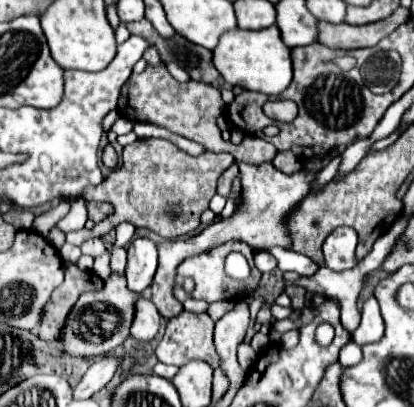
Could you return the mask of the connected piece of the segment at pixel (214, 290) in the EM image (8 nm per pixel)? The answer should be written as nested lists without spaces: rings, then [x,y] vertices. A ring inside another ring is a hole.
[[[228,241],[228,243],[220,245],[220,247],[214,247],[214,249],[208,251],[208,253],[202,253],[202,255],[196,255],[196,257],[190,257],[190,259],[182,261],[180,267],[177,269],[173,291],[181,303],[188,299],[188,297],[192,297],[192,299],[204,299],[204,301],[212,303],[212,301],[222,301],[222,299],[236,299],[236,291],[240,291],[240,289],[244,289],[244,287],[254,287],[254,289],[256,289],[258,283],[260,283],[260,277],[262,277],[262,273],[260,273],[260,271],[256,269],[256,265],[254,265],[254,249],[252,249],[250,245],[246,245],[246,243],[242,243],[242,241]],[[232,251],[242,253],[242,255],[248,259],[248,263],[250,263],[250,271],[252,271],[252,273],[250,273],[250,277],[248,277],[246,281],[236,281],[236,279],[232,279],[232,277],[228,277],[228,275],[224,273],[224,259],[226,259],[226,255],[232,253]],[[186,277],[190,277],[190,279],[194,281],[194,289],[192,289],[190,293],[187,293],[183,289],[183,282]]]

